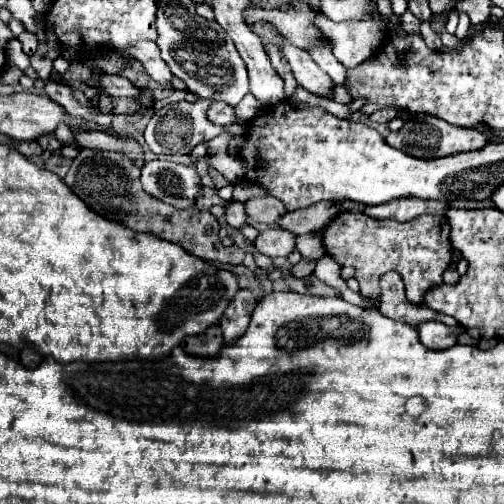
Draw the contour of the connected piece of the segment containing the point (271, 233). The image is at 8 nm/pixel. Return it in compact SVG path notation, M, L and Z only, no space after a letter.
M267 228L259 232L253 244L261 254L269 258L277 258L277 256L289 256L289 252L293 252L295 238L297 236L293 232L287 232L283 228Z

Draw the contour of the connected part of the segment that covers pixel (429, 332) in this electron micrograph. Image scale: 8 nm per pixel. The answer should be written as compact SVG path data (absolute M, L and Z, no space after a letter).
M423 322L419 324L419 340L429 350L445 350L455 344L457 334L443 322Z

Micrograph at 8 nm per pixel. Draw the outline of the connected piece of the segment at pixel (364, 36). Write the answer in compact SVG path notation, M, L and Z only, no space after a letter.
M319 12L313 20L313 26L331 40L335 58L347 68L355 68L375 54L387 32L387 22L383 20L333 22Z

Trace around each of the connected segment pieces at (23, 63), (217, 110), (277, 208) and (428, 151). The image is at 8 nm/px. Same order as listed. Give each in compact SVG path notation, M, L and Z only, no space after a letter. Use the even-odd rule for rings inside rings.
M13 38L11 40L11 44L7 46L7 60L9 62L13 62L17 68L21 68L23 72L27 70L27 66L31 64L29 60L31 60L31 56L27 56L25 52L23 52L23 48L21 48L21 44L19 44L19 40L17 38Z
M213 102L209 106L207 118L213 124L219 124L219 126L231 126L231 124L237 121L235 112L233 112L233 106L229 106L227 102Z
M261 196L261 198L251 198L245 202L249 218L265 224L277 224L281 216L287 214L287 208L281 200L275 200L273 196Z
M419 116L413 122L407 122L401 130L391 132L387 138L387 144L409 154L415 158L443 158L443 156L451 156L451 154L459 154L459 152L469 152L469 150L479 150L483 146L489 144L489 136L477 128L461 128L461 126L453 126L445 120L439 120L435 116ZM427 122L431 122L429 134L427 134Z

